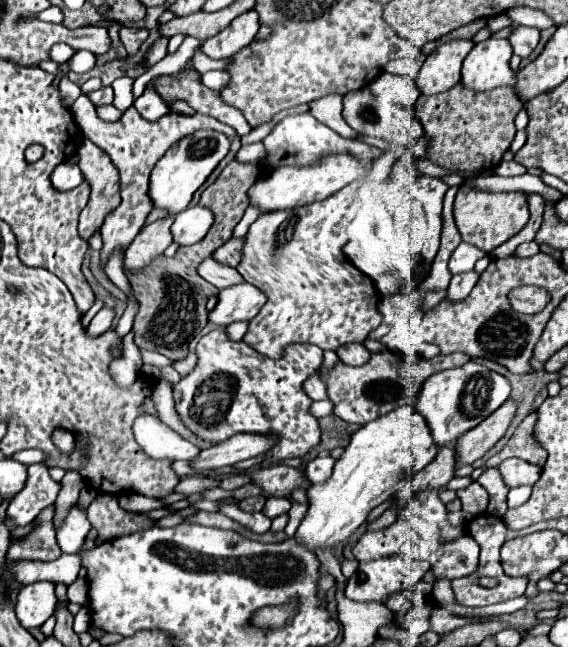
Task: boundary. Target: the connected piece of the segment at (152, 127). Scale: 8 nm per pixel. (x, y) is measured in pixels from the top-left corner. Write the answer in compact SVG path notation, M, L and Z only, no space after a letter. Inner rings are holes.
M80 95L74 105L72 105L72 115L74 121L78 123L78 127L82 129L82 133L94 143L98 145L110 159L112 165L118 169L120 175L120 197L122 203L106 217L104 225L102 225L102 263L106 263L108 255L120 247L120 245L130 245L132 239L138 235L138 231L144 227L144 221L148 217L148 213L152 211L152 199L148 199L148 183L150 183L150 171L154 169L154 165L158 163L158 159L182 137L198 131L198 129L216 129L224 135L228 135L230 139L236 135L228 125L194 113L194 115L183 115L169 112L158 121L146 121L134 106L126 110L122 117L114 123L106 123L102 121L96 111L94 105L90 103L90 99L86 95Z

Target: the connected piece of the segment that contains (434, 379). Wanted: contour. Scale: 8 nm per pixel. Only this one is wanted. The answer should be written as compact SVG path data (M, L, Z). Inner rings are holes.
M468 361L466 365L460 365L456 369L446 369L446 371L440 371L436 375L428 377L418 395L416 409L428 421L434 441L440 447L444 447L444 445L456 441L458 437L462 437L472 427L476 427L490 413L494 413L510 397L510 389L512 387L506 377L490 371L488 367L484 367L476 361Z

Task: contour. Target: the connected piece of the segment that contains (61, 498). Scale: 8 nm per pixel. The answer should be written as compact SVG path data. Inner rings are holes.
M68 471L60 485L62 485L62 489L60 489L60 495L58 495L56 503L54 503L53 523L56 529L62 525L62 521L68 515L74 503L78 501L80 491L86 487L84 479L78 473L74 473L74 471Z

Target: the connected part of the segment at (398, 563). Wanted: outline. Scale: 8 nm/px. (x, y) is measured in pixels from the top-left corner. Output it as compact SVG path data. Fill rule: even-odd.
M392 555L392 557L384 557L384 559L376 559L370 563L364 563L356 569L356 573L352 577L348 577L346 583L346 597L352 601L376 601L376 603L384 603L390 595L400 593L400 591L408 591L412 589L422 577L424 573L430 569L428 561L408 561L402 559L400 555Z

